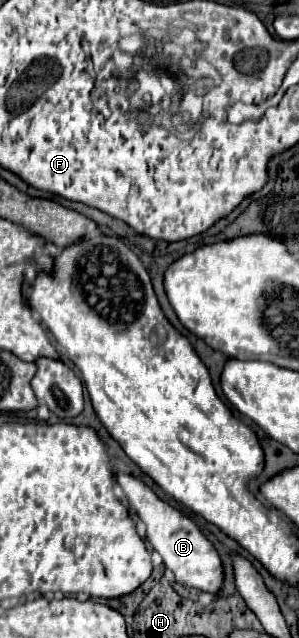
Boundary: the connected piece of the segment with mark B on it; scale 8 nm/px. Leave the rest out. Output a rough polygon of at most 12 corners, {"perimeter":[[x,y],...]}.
{"perimeter":[[115,471],[177,583],[217,593],[213,543],[139,477]]}

